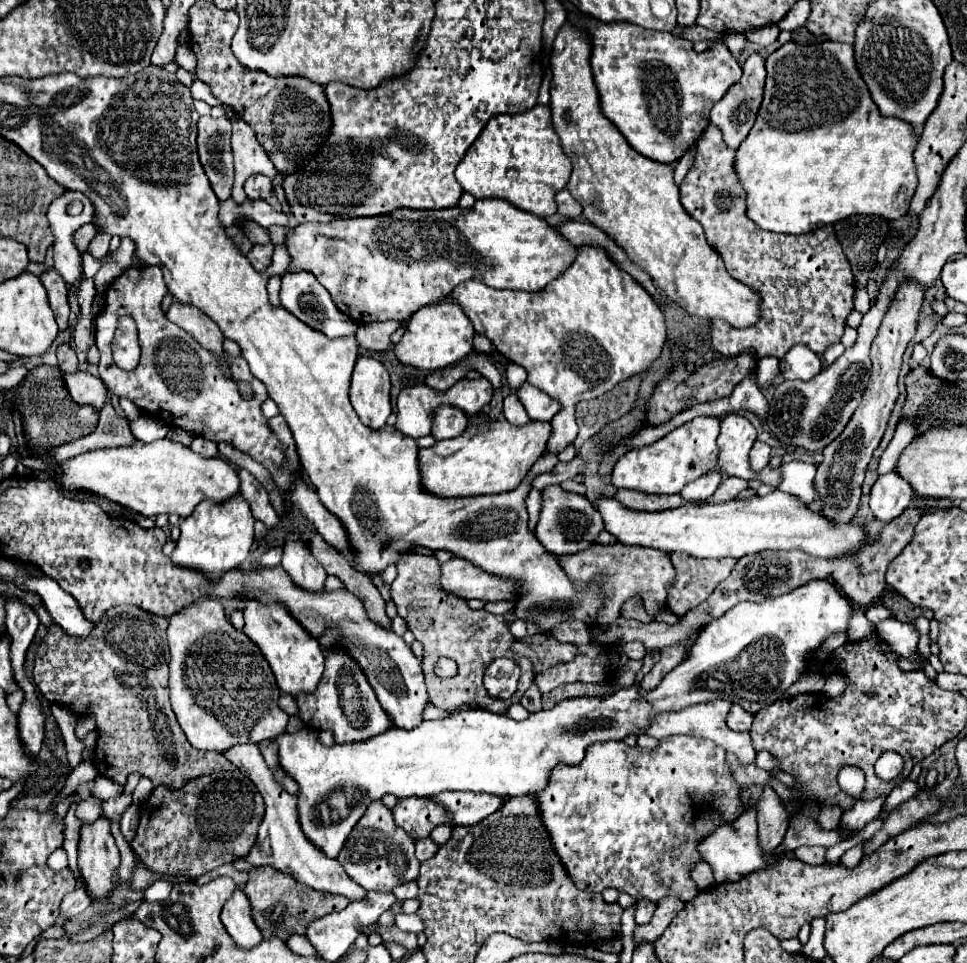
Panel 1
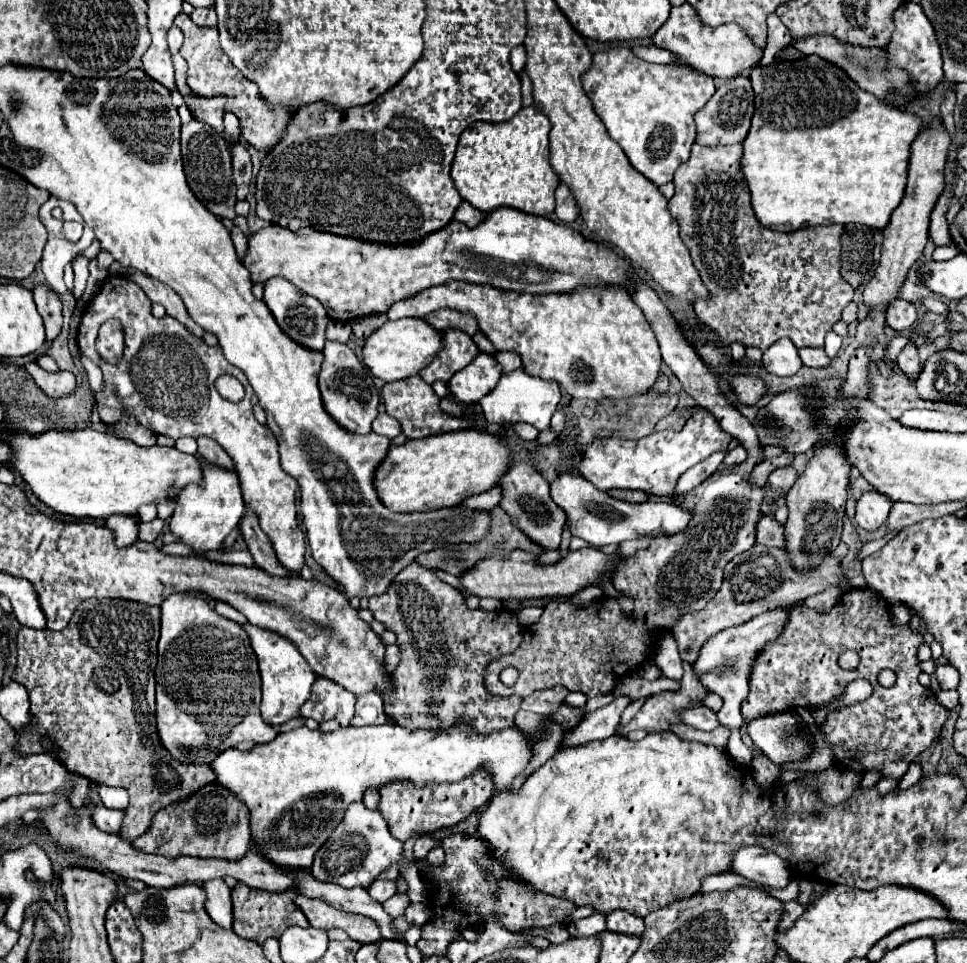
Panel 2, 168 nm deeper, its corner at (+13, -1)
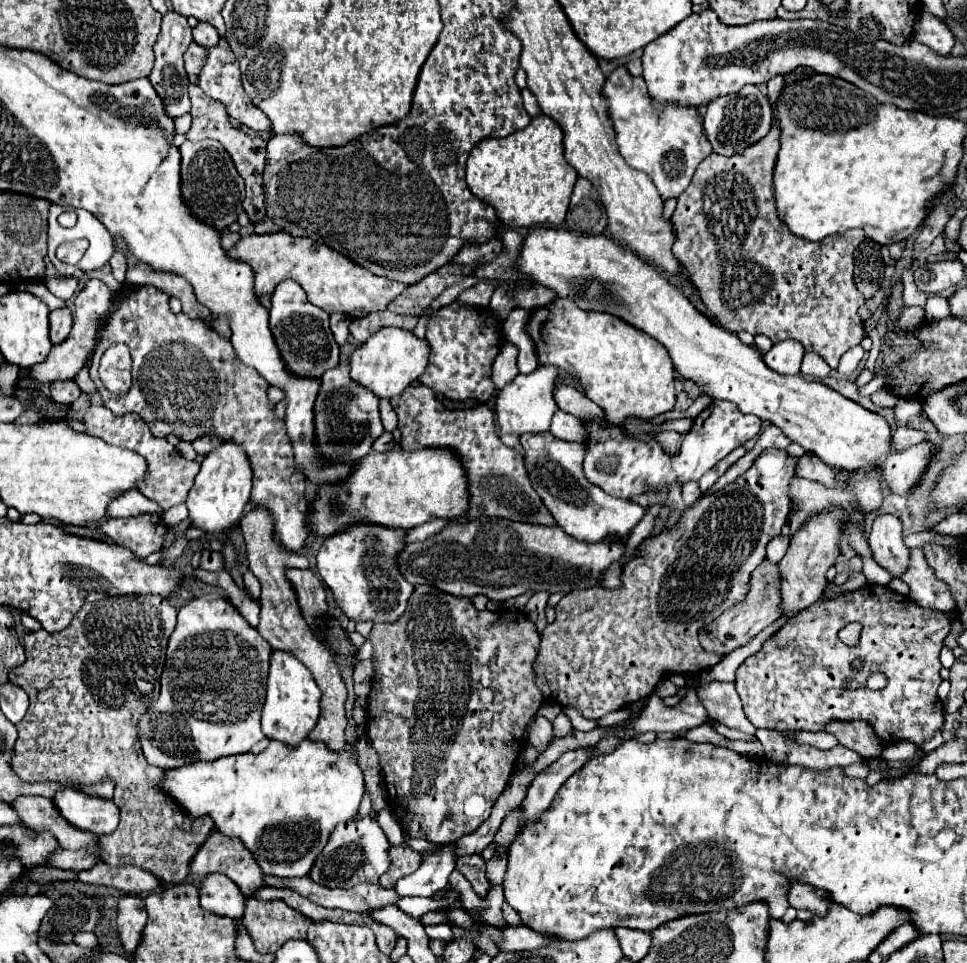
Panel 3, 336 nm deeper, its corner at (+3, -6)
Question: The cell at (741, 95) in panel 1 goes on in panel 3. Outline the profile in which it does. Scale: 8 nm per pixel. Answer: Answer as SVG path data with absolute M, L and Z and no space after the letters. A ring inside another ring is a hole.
M746 85L736 95L724 95L712 99L704 113L706 137L712 143L714 153L726 157L740 153L746 147L758 143L758 139L768 135L770 127L772 127L772 107L768 103L768 97L762 95L756 85Z

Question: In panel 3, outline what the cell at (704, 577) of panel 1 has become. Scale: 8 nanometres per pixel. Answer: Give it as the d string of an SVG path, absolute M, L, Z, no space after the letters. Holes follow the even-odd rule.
M782 449L762 451L752 467L734 483L716 493L702 495L680 513L674 527L644 539L638 555L624 567L622 589L608 591L590 587L568 593L554 607L556 619L546 625L540 637L534 679L542 695L562 707L574 707L586 719L602 719L640 697L648 697L666 673L696 675L716 665L720 657L700 647L698 631L748 593L750 573L764 561L768 541L780 535L788 519L788 485L794 477L796 461Z

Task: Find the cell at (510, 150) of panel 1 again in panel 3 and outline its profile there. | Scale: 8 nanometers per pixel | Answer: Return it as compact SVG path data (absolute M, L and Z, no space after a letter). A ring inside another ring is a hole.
M536 115L528 127L502 137L482 139L466 161L466 183L470 191L494 211L510 229L558 227L568 211L576 171L566 163L562 151L562 129L546 115Z

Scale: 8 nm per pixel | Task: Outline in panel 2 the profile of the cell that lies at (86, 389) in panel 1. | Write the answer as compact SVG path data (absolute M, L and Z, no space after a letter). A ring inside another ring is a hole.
M36 362L26 364L28 374L34 378L34 382L38 384L38 388L42 388L48 396L52 398L60 398L60 396L68 396L74 392L76 388L76 378L72 372L60 370L56 374L50 374L46 370L42 370Z

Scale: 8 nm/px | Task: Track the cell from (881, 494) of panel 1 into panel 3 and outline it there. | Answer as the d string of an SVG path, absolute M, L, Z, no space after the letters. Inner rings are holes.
M890 513L878 515L872 523L868 545L874 553L874 559L892 575L900 575L908 567L910 549L902 541L902 523L898 517Z

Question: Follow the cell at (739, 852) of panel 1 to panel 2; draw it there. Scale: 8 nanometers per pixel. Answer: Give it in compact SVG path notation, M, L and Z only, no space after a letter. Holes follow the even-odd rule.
M760 846L740 850L734 856L734 872L770 888L786 888L792 878L790 864Z

